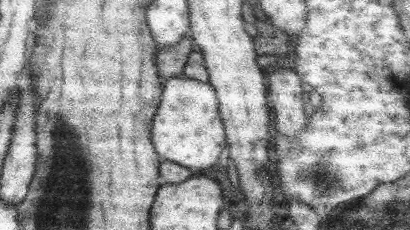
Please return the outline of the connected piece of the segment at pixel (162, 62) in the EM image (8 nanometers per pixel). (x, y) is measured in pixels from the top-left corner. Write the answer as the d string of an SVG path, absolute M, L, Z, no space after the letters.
M185 38L185 40L179 40L171 48L157 50L155 68L157 68L159 80L165 82L169 78L177 78L183 74L183 68L187 64L187 56L191 54L191 46L193 46L193 42L189 38Z

